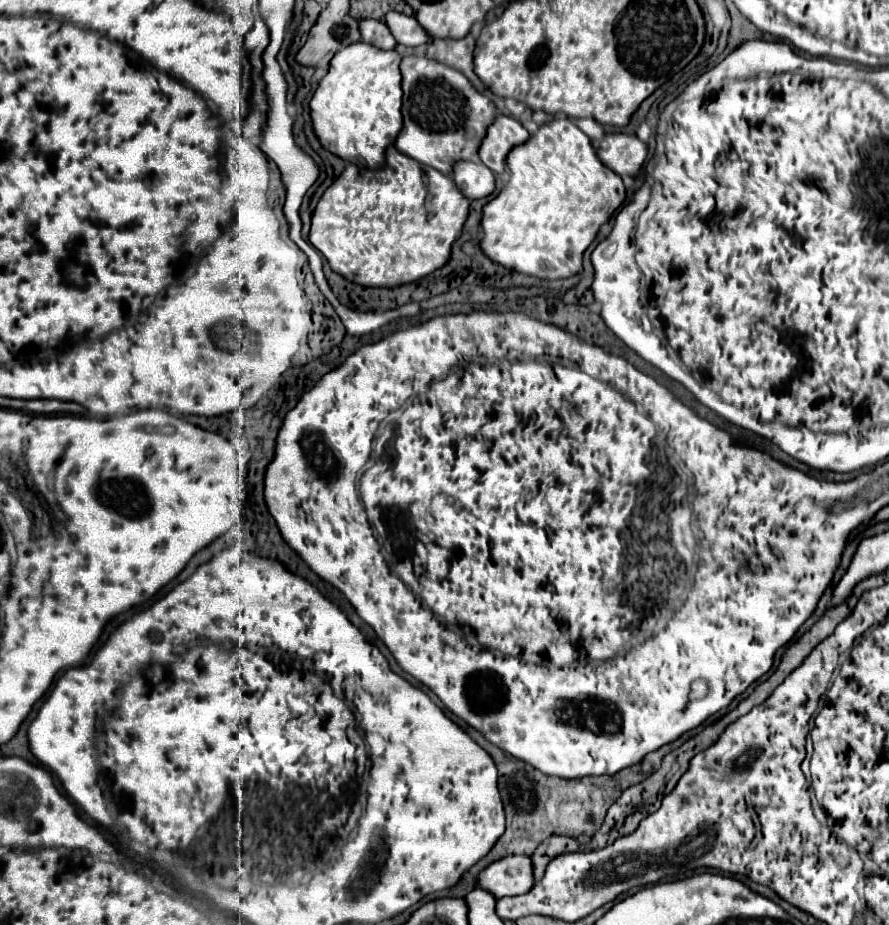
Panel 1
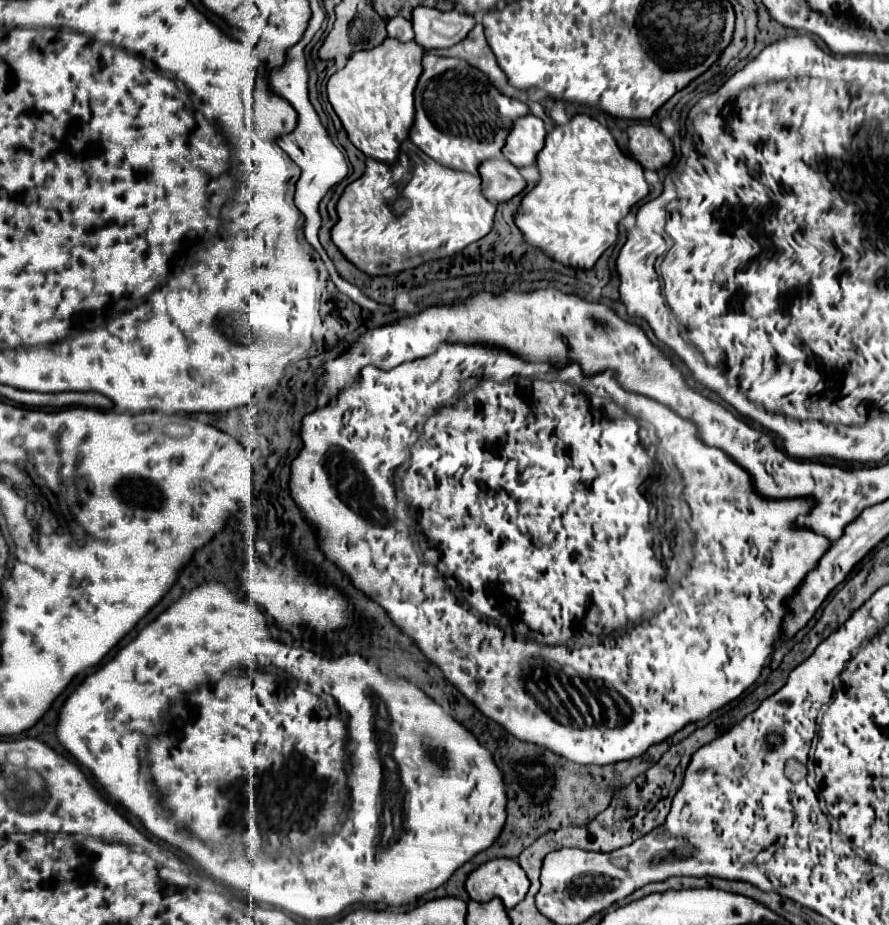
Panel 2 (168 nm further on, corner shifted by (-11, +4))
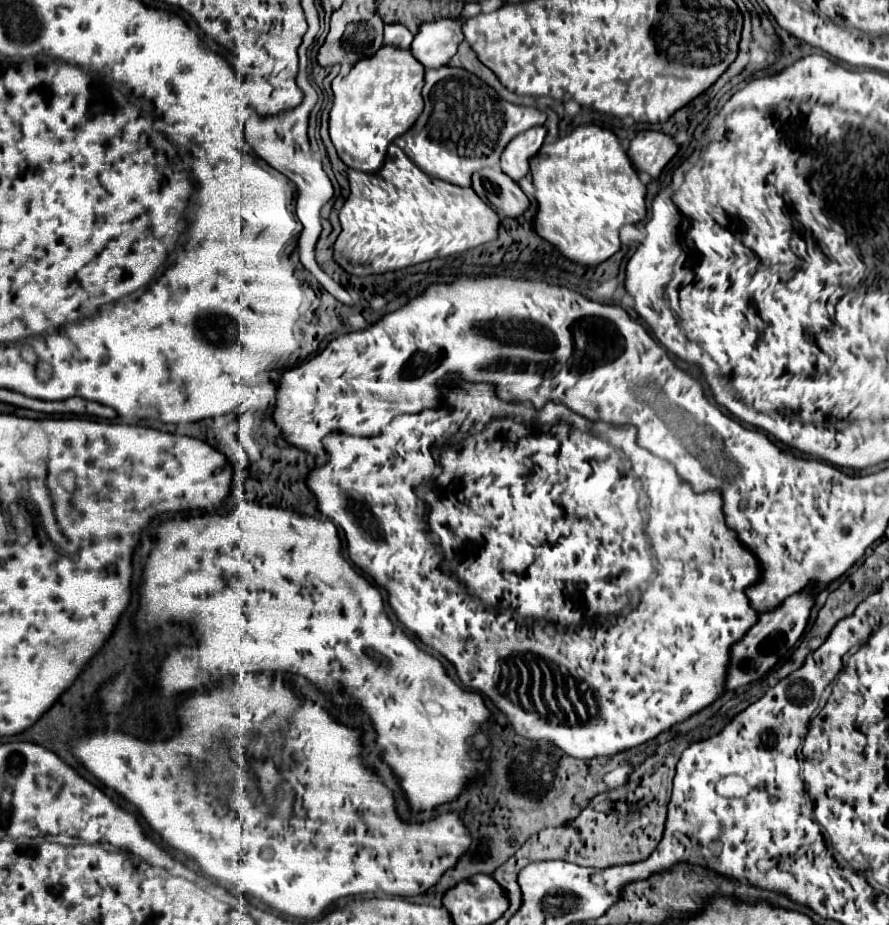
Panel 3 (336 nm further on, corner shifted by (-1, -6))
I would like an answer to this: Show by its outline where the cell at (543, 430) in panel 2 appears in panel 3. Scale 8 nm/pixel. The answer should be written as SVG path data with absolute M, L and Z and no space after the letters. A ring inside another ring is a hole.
M458 377L454 378L456 382L448 386L448 390L442 390L442 392L444 392L444 398L440 407L426 409L424 412L420 412L420 414L396 416L396 418L384 428L384 434L378 436L378 438L358 438L358 436L346 436L346 434L328 434L328 436L324 438L324 448L328 450L330 460L328 460L328 464L318 466L318 468L314 468L314 470L310 472L310 476L308 476L308 488L314 492L314 496L316 496L316 500L318 500L318 510L320 510L324 516L328 516L336 526L340 526L340 528L344 530L346 540L348 540L348 556L352 558L352 562L354 562L364 574L368 574L370 578L374 578L376 584L380 584L380 586L384 586L384 588L388 590L388 594L390 594L390 606L394 608L398 620L400 620L408 630L412 630L426 646L434 648L436 652L440 652L442 656L446 656L446 660L452 662L452 664L456 666L458 678L462 680L462 684L464 684L466 688L478 690L478 692L486 694L486 696L508 716L512 728L514 728L520 736L532 738L532 740L550 740L550 742L554 742L558 748L562 748L566 754L570 754L570 756L574 756L574 758L594 758L594 756L602 756L602 754L618 754L618 752L622 752L622 750L640 746L640 744L644 744L644 742L656 738L660 732L668 730L670 726L674 726L674 724L678 724L678 722L690 718L690 716L696 714L698 710L702 710L702 708L706 708L708 704L712 704L712 702L724 692L724 678L726 678L728 660L730 660L730 646L732 646L734 642L738 642L738 640L746 634L746 630L750 630L750 626L754 626L756 620L758 620L758 614L754 614L754 610L752 610L750 604L748 604L748 598L746 598L746 594L744 594L744 588L748 588L750 584L754 584L754 582L758 580L758 576L760 576L758 560L754 558L754 554L752 554L750 550L746 550L746 548L738 542L738 538L734 536L734 532L724 524L722 496L720 496L720 492L718 492L718 490L712 490L712 492L696 494L690 486L682 484L682 482L678 480L676 470L674 470L672 464L664 462L664 459L654 456L654 454L648 452L646 449L640 448L640 446L636 444L636 436L634 436L636 430L634 430L632 426L626 426L626 430L618 430L618 428L614 428L614 426L610 426L610 424L604 424L604 422L588 422L586 418L574 414L572 410L568 410L568 408L562 406L562 404L546 404L544 410L536 411L530 402L502 402L502 400L494 394L494 388L492 388L490 384L469 383ZM496 418L500 418L500 420L496 420ZM508 418L512 418L521 424L516 424L516 422L512 422L512 420L508 420ZM535 419L536 424L531 424ZM490 420L492 420L492 422L490 422ZM488 422L490 422L490 424L488 424ZM558 422L564 422L564 424L558 424ZM486 424L488 424L488 426L486 426ZM538 424L540 424L540 426L538 426ZM542 424L550 424L550 426L542 426ZM552 424L556 424L556 426L552 426ZM568 424L572 426L572 430L582 430L582 432L590 430L590 434L572 432ZM484 426L486 426L486 428L484 428ZM482 428L484 428L484 430L482 430ZM550 430L556 430L556 434L550 432ZM478 432L480 432L480 434L478 434ZM460 434L472 434L472 436L464 438L462 442L448 444L448 446L442 450L440 462L438 462L436 450L440 450L446 442L454 442L454 438L458 438ZM592 434L602 434L602 438L606 438L616 450L614 450L606 440L596 438L596 436L592 436ZM622 434L624 434L624 436L622 436ZM482 444L484 444L484 446L482 446ZM618 450L622 450L622 462L634 472L634 476L632 476L628 470L624 470L624 466L620 464L620 452L618 452ZM440 464L442 464L442 466L440 466ZM440 472L442 472L442 474L440 474ZM672 474L674 474L674 478L670 478ZM438 476L440 476L440 478L438 478ZM432 480L436 480L436 482L434 482L432 490L430 490L426 496L422 496L422 498L424 498L424 502L422 502L420 496L416 494L416 490L422 488L424 484L432 482ZM638 480L642 480L642 484L639 484ZM424 504L426 504L426 506L424 506ZM644 519L646 519L646 534L644 534ZM426 520L428 520L428 522L426 522ZM646 536L648 536L648 542L646 542ZM652 556L654 556L654 558L652 558ZM670 556L672 556L672 560L670 560ZM652 572L654 572L656 576L652 576ZM444 576L456 578L456 582L454 582L454 580L448 580L448 582L452 582L452 586L454 586L452 590L444 590L444 580L446 580ZM650 576L652 576L654 580L650 580ZM648 580L650 580L650 584L648 584L648 588L646 588L648 594L644 594L644 596L640 598L640 602L638 602L638 588L640 588L642 584L646 584ZM610 582L612 582L612 584L610 584ZM574 598L576 598L576 600L574 600ZM628 602L638 602L638 606L634 606L632 612L630 612L630 608L628 608L628 610L622 610ZM500 610L502 610L502 614L500 614ZM516 614L518 614L520 618L524 618L526 624L520 624L520 622L514 618ZM534 624L542 624L542 626L552 628L552 630L536 628ZM532 626L534 626L534 628L532 628Z

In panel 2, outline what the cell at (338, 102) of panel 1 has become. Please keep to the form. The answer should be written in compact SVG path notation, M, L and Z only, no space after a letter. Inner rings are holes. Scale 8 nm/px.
M386 38L384 44L364 50L364 52L354 52L348 60L348 64L338 70L330 80L328 80L328 100L338 114L350 142L364 152L368 158L374 158L378 162L394 164L398 158L398 148L400 144L408 138L408 132L414 124L414 88L418 82L418 76L422 74L420 60L424 56L424 48L418 46L416 42L398 42L394 38Z

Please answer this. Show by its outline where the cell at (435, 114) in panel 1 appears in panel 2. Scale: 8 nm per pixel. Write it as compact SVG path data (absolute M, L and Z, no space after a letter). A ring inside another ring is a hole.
M426 54L422 60L422 74L414 98L416 122L410 128L410 140L438 164L470 174L476 174L482 160L502 156L500 150L514 120L528 114L528 106L524 102L500 94L480 70L460 58L434 54Z

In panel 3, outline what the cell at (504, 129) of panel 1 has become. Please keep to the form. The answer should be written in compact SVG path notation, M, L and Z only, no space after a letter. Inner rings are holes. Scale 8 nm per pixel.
M536 126L526 130L526 134L514 138L514 142L510 142L510 146L506 146L502 154L502 172L508 174L514 182L524 178L530 172L530 158L534 158L534 154L538 154L538 150L542 148L546 134L548 132L544 126Z

